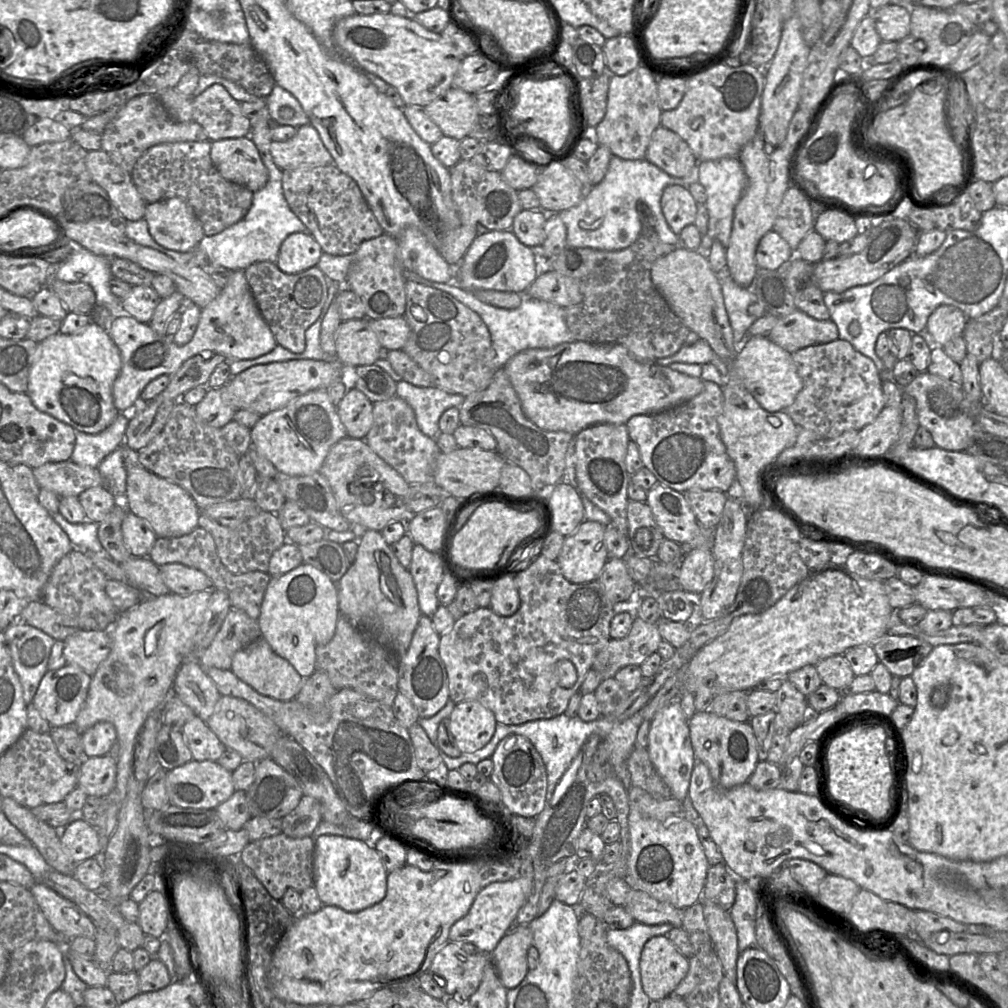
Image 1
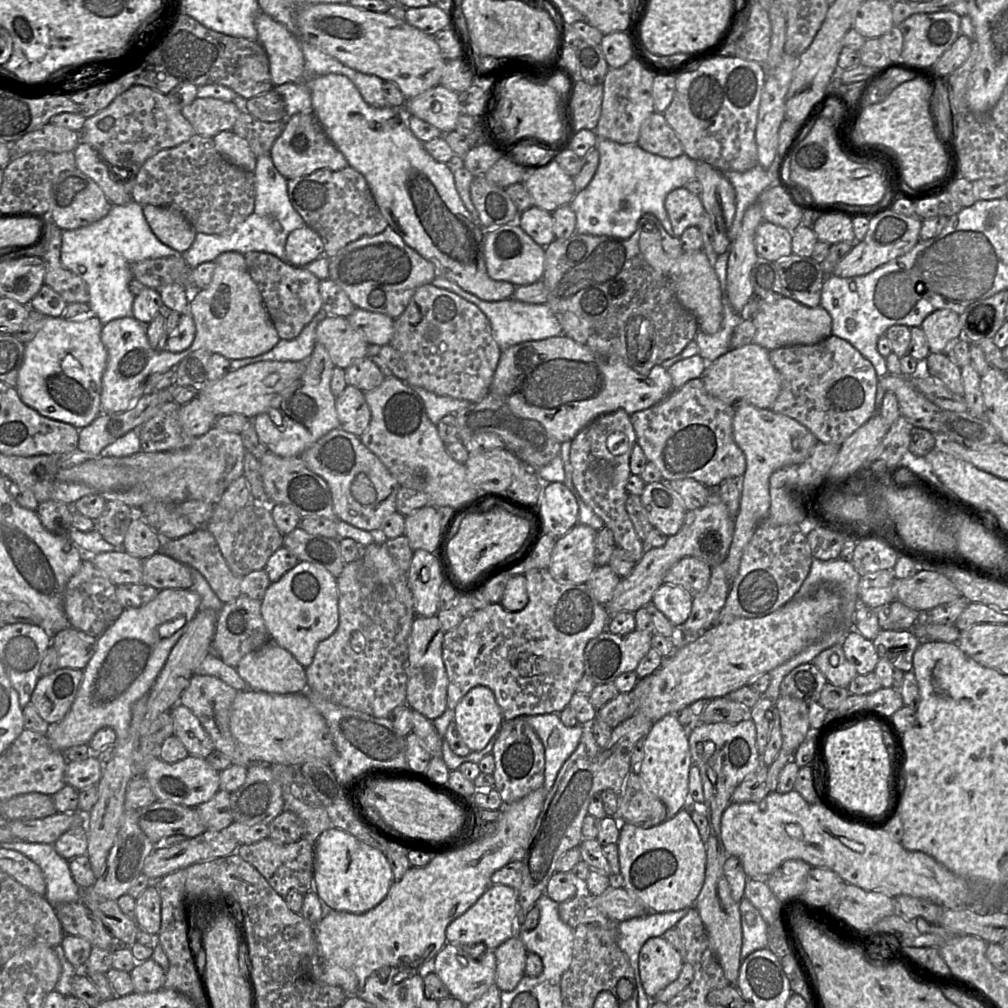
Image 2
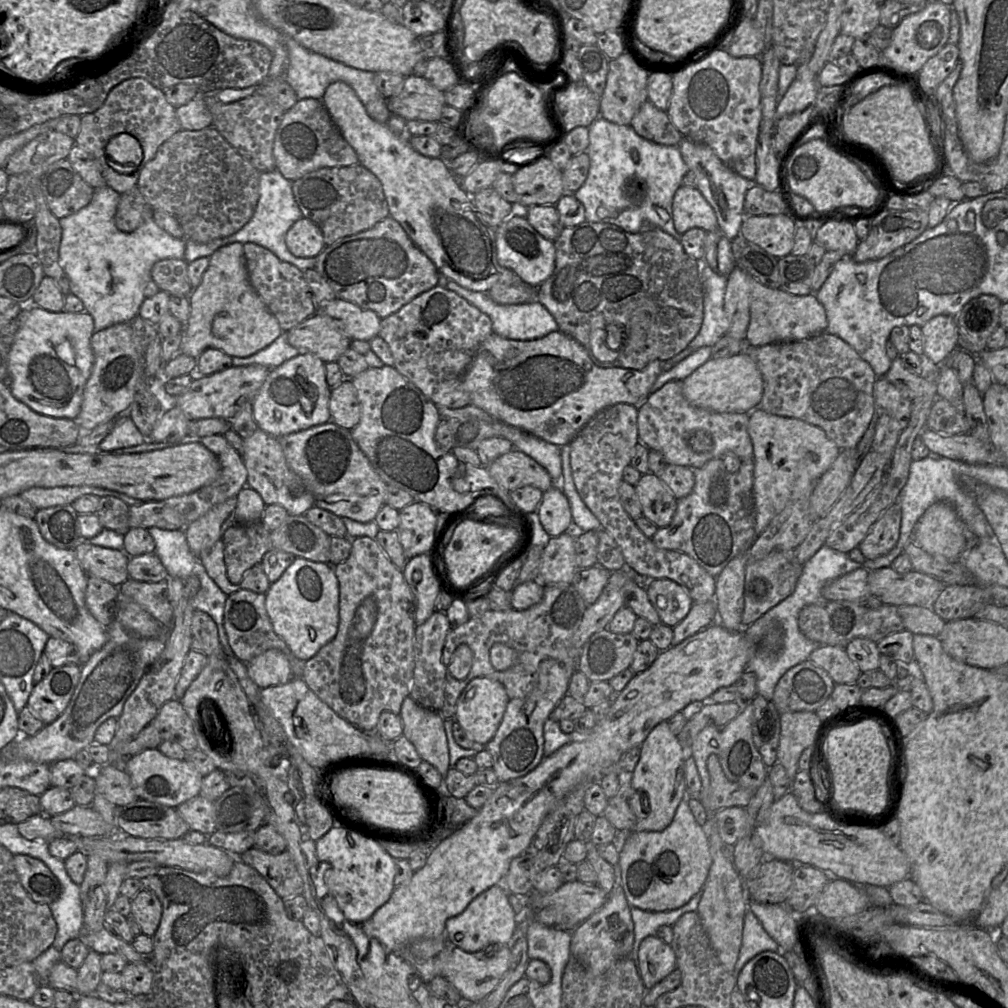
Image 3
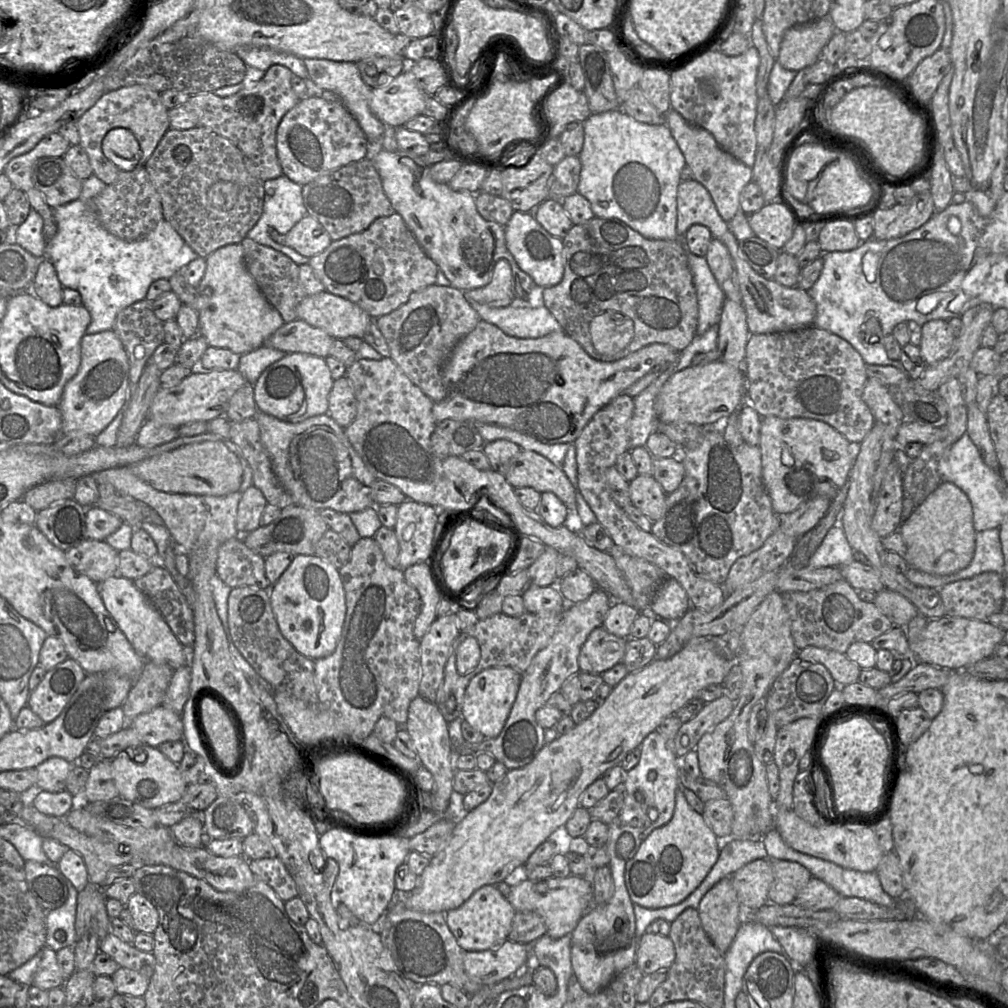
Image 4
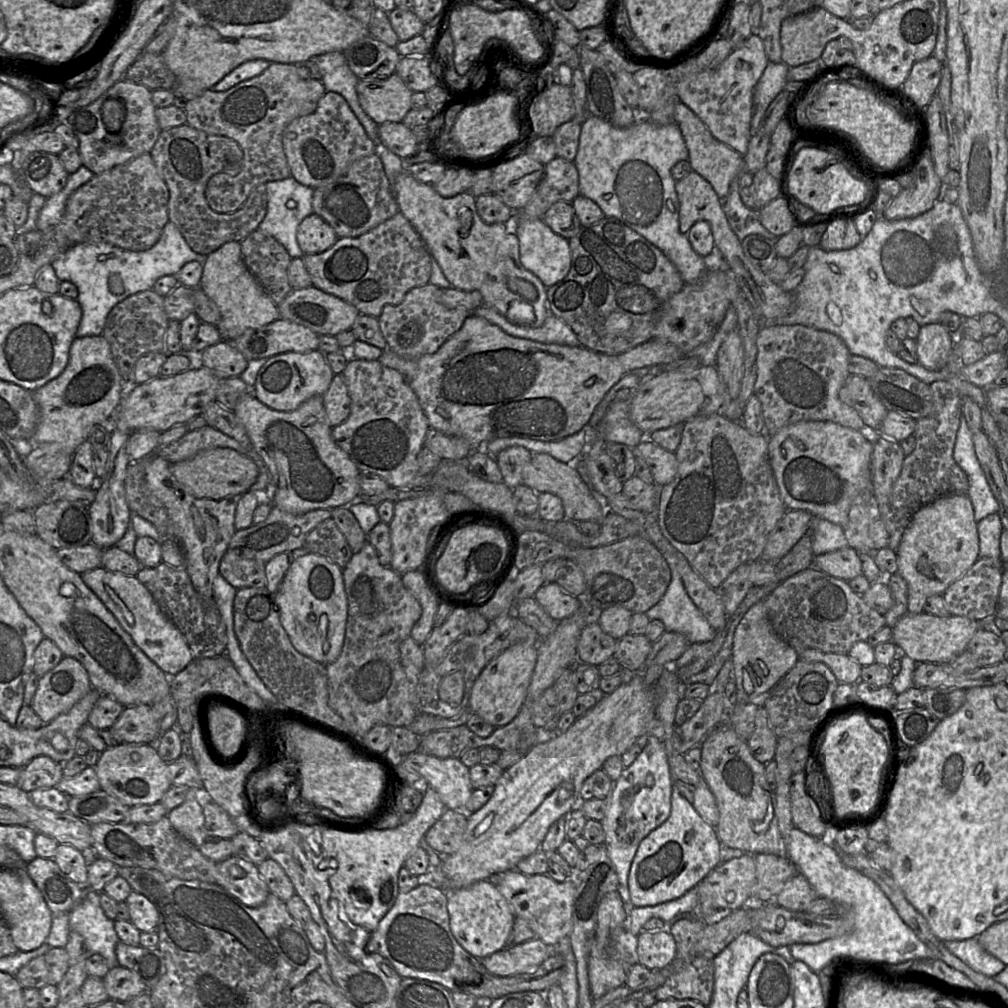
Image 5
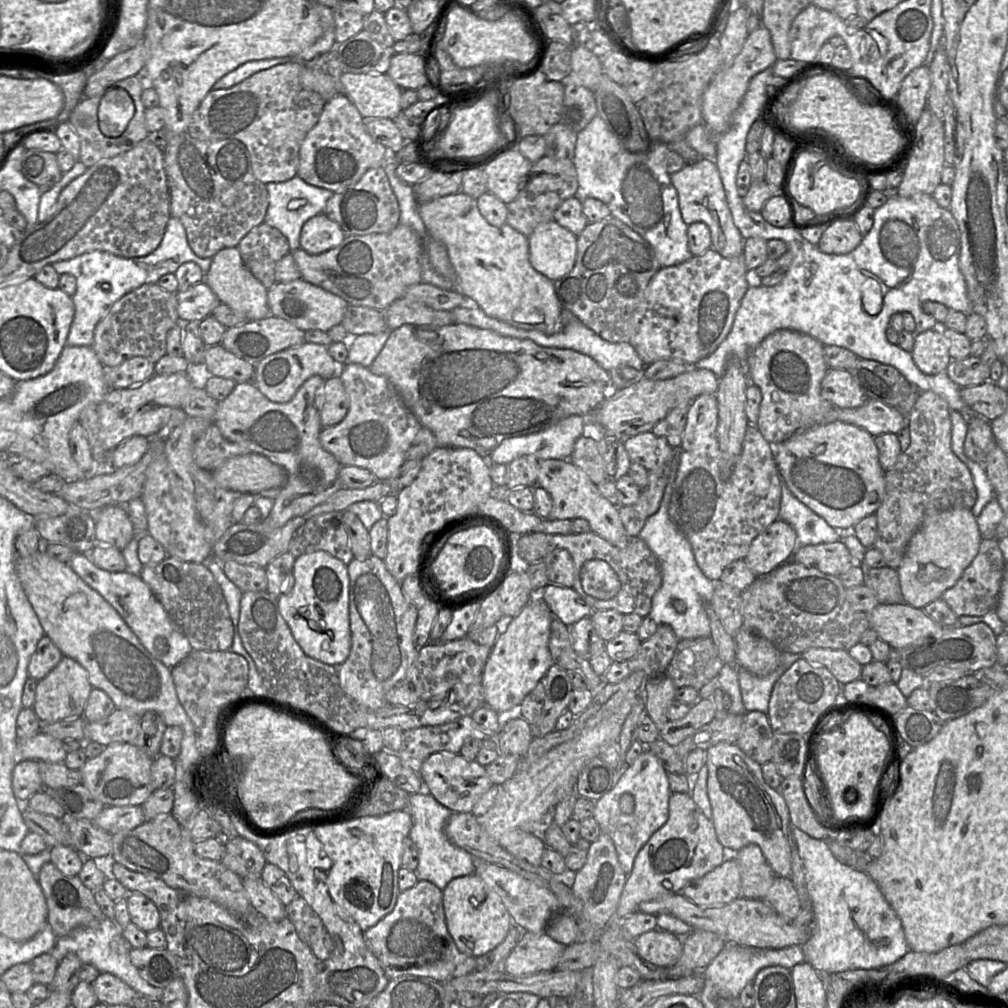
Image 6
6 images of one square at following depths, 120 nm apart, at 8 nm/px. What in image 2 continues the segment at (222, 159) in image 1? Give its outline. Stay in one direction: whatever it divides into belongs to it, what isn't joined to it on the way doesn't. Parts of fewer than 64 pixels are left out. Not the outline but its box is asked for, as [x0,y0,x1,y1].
[213,131,257,172]

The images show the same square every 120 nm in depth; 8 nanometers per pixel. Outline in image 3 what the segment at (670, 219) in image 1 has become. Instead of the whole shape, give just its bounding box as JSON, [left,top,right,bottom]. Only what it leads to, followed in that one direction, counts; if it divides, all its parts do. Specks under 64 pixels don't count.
[673,185,719,235]

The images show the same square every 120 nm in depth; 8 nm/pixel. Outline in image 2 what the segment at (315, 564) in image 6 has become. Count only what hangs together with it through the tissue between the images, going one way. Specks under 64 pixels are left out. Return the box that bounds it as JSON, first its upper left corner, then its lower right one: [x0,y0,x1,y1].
[261,561,339,668]

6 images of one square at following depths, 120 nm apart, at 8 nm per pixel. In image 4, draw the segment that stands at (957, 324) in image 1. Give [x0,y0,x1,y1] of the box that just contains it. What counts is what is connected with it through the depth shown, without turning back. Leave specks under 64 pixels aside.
[920,320,954,365]

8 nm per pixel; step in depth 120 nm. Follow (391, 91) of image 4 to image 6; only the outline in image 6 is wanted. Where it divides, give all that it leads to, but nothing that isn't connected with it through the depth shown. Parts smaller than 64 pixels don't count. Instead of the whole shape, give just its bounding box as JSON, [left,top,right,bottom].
[340,72,402,120]

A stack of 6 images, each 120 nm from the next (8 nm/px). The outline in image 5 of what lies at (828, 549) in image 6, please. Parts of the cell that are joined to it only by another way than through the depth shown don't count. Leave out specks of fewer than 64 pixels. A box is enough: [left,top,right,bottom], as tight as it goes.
[813,546,863,581]

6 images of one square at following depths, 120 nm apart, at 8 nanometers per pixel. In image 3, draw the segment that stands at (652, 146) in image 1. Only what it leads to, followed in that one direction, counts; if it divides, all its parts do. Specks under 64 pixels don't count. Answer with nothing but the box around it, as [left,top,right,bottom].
[631,101,683,146]

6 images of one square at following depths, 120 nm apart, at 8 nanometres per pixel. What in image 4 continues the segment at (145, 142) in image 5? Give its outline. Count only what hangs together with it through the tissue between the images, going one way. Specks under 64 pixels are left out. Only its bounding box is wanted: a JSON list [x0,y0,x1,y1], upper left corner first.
[77,85,170,185]

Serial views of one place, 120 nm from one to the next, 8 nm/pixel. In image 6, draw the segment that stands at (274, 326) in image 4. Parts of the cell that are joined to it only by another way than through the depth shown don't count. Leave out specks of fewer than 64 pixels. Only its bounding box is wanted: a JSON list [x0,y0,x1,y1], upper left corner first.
[204,247,270,321]

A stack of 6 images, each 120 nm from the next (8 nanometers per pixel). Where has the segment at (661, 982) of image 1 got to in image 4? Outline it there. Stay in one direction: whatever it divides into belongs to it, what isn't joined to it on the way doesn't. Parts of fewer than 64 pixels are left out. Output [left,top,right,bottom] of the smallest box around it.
[636,932,675,974]

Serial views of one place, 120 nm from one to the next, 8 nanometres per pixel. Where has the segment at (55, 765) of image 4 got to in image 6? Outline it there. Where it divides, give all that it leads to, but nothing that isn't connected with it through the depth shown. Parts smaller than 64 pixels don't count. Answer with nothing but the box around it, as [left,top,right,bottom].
[12,760,44,803]

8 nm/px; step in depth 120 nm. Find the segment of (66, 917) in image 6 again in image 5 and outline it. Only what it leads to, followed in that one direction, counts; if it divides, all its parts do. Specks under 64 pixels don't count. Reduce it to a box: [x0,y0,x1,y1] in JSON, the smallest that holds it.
[26,857,86,917]

